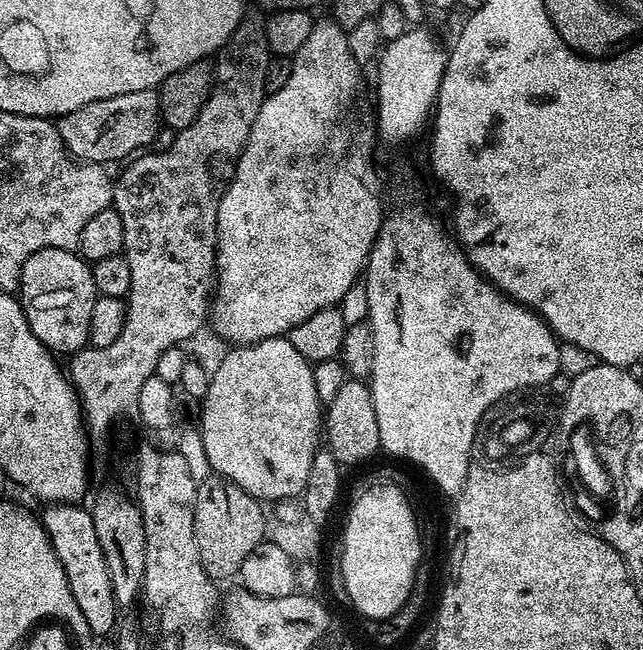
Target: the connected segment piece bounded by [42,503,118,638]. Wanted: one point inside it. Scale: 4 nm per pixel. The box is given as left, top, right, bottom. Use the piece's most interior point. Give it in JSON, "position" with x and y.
{"position":[70,528]}

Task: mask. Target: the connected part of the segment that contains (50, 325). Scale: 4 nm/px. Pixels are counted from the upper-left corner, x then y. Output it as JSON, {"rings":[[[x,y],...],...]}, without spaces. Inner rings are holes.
{"rings":[[[43,248],[30,254],[30,258],[26,258],[20,271],[18,299],[24,308],[26,322],[34,338],[38,338],[38,342],[42,342],[53,354],[61,354],[60,352],[75,354],[81,348],[89,347],[90,313],[94,311],[97,295],[89,261],[75,251],[66,248]]]}

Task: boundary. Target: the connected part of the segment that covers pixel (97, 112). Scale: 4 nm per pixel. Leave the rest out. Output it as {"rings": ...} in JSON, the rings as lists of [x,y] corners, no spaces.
{"rings":[[[151,88],[134,90],[134,94],[102,98],[86,106],[78,106],[78,110],[70,110],[55,121],[55,126],[64,143],[64,149],[71,154],[73,160],[112,166],[115,160],[127,161],[141,150],[157,143],[162,129],[160,98]]]}

